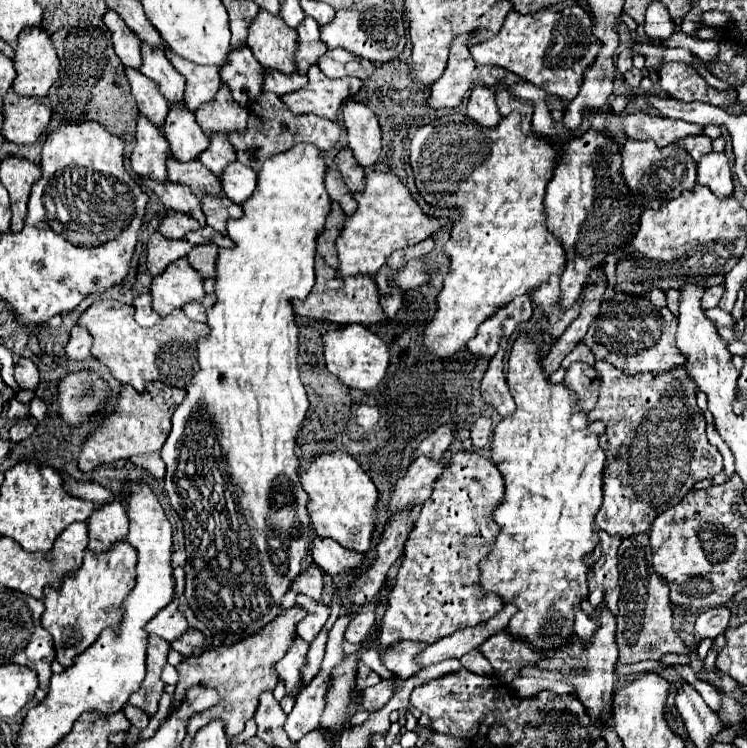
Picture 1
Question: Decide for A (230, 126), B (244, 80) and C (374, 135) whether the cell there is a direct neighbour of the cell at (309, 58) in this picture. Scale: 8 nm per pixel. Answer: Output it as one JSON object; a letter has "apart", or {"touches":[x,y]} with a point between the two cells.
{"A":"apart","B":"apart","C":"apart"}

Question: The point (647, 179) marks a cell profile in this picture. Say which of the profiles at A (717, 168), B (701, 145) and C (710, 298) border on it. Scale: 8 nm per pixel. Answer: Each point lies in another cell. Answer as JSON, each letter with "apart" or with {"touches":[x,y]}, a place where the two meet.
{"A":{"touches":[696,173]},"B":{"touches":[688,152]},"C":"apart"}

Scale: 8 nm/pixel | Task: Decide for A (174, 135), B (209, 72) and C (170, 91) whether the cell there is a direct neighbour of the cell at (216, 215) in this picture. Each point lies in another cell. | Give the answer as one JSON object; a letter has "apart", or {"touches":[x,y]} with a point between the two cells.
{"A":"apart","B":"apart","C":"apart"}

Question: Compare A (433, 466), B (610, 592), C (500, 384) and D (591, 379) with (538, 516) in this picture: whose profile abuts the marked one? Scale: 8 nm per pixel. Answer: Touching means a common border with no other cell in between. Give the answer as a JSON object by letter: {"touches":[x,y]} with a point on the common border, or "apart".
{"A":"apart","B":{"touches":[587,582]},"C":{"touches":[511,396]},"D":{"touches":[577,394]}}

